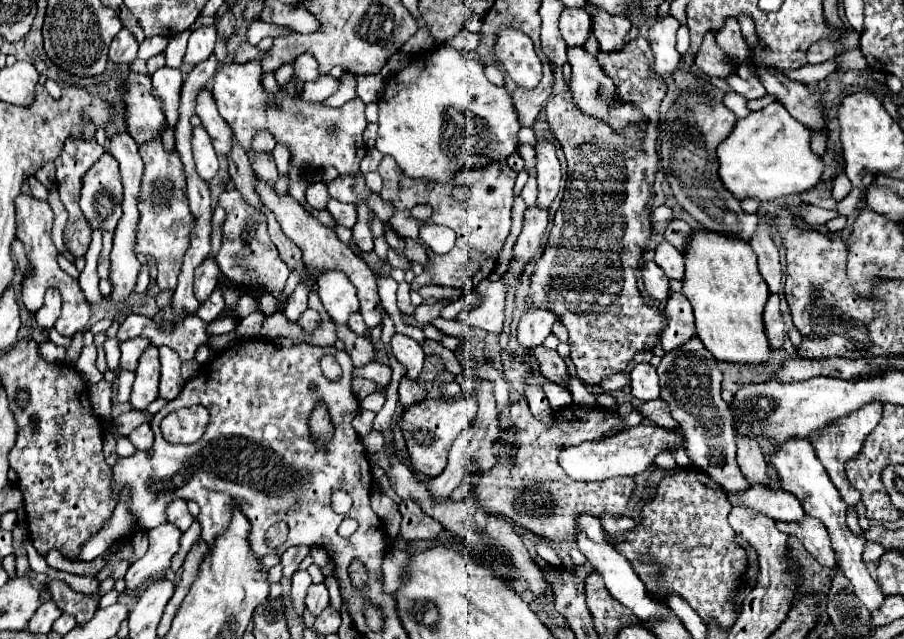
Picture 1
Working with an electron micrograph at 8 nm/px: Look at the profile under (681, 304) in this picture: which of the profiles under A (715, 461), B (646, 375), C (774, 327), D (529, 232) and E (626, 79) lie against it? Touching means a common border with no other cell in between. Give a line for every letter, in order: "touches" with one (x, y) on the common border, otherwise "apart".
A: touches (680, 346)
B: apart
C: apart
D: apart
E: touches (663, 327)

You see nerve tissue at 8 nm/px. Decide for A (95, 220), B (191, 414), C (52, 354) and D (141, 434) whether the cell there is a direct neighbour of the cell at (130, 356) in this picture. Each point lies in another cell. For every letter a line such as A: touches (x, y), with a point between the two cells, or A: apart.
A: apart
B: apart
C: apart
D: apart

